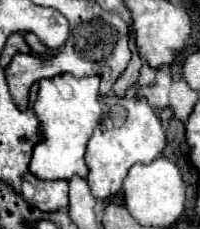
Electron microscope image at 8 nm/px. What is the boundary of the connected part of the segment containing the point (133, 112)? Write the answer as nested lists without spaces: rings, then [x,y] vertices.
[[[109,98],[109,102],[119,104],[127,114],[123,124],[115,124],[111,120],[109,110],[105,108],[101,124],[95,128],[93,136],[87,142],[85,160],[89,166],[87,182],[95,198],[109,198],[121,190],[121,184],[133,164],[149,164],[153,162],[165,148],[165,132],[157,114],[149,106],[145,98]]]

